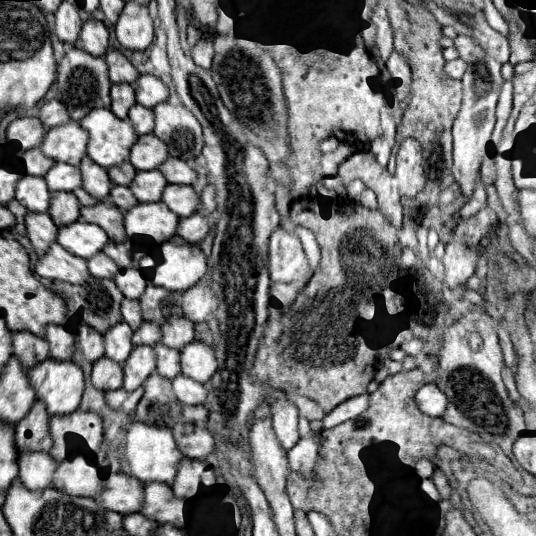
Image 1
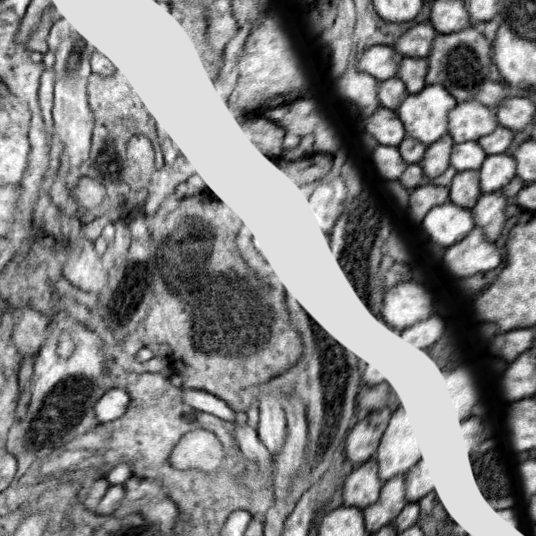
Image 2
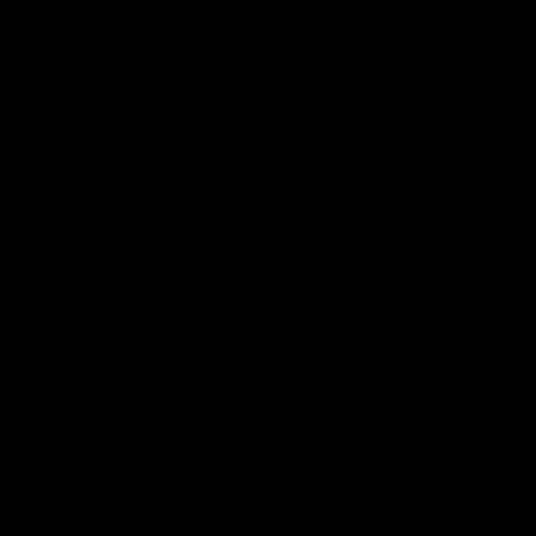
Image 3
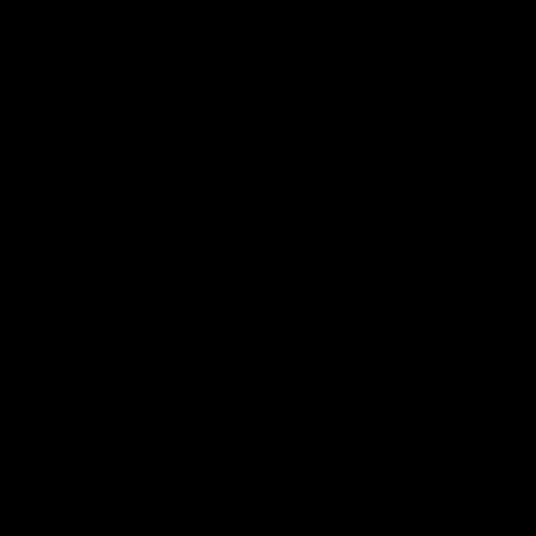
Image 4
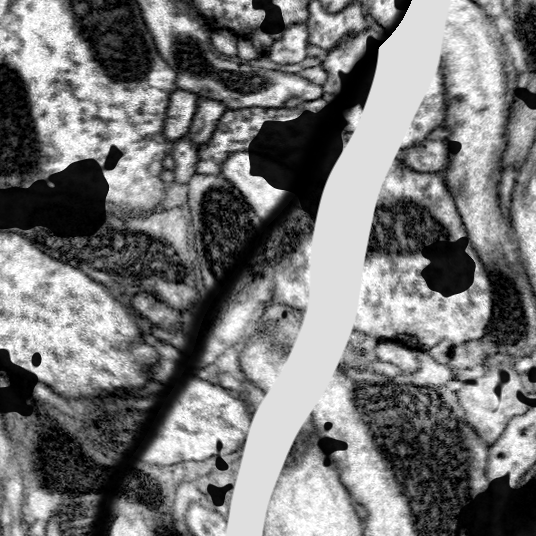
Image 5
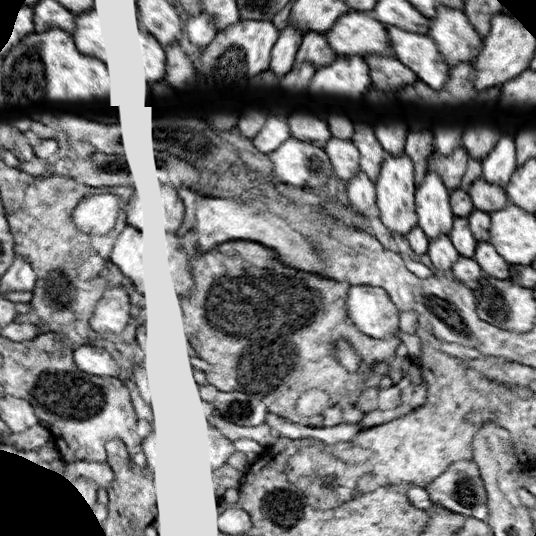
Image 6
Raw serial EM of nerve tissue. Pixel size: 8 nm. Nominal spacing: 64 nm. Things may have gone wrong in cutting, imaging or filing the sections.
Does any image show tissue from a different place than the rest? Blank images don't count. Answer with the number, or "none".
5

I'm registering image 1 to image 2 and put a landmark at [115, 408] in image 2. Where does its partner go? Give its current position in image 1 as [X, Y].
[427, 403]

